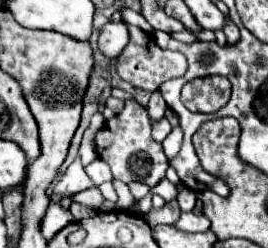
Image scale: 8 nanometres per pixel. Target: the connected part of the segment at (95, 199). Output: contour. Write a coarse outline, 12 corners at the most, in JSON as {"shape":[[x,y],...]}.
{"shape":[[99,187],[73,197],[73,201],[99,211],[105,199]]}

